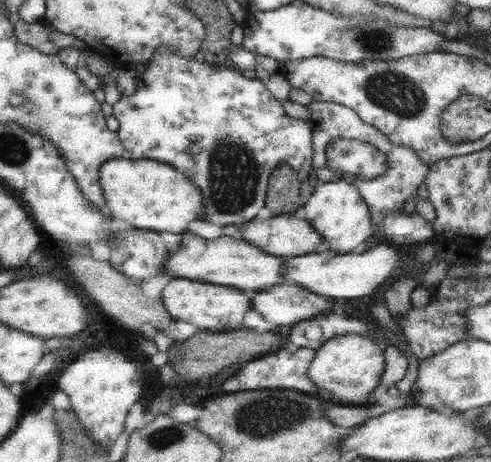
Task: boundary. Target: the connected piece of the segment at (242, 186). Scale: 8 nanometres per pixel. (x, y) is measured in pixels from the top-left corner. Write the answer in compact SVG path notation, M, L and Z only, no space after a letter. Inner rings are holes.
M165 44L159 46L145 72L137 76L135 94L113 106L113 118L119 124L115 134L125 148L125 158L159 162L185 174L201 194L205 222L245 226L255 218L259 208L265 206L267 182L279 164L307 176L313 158L313 136L305 120L291 120L283 114L281 102L273 100L271 92L267 92L263 82L255 76L219 66L219 74L215 76L219 84L213 84L213 74L209 72L209 64L199 64L193 56L177 56Z

